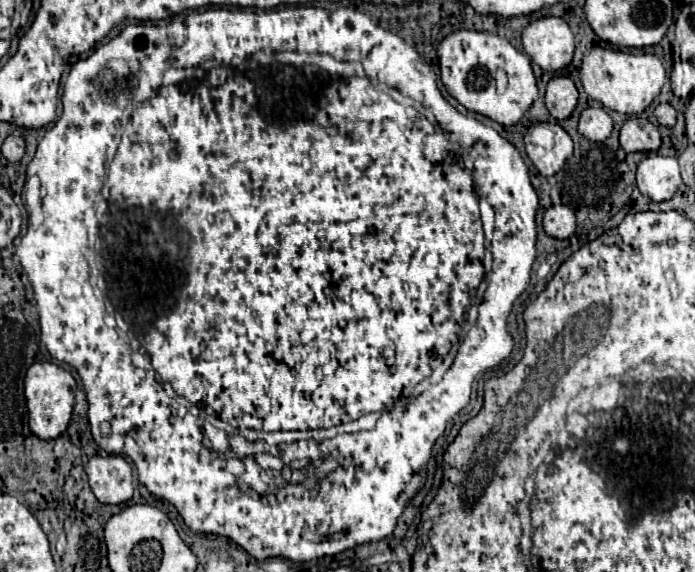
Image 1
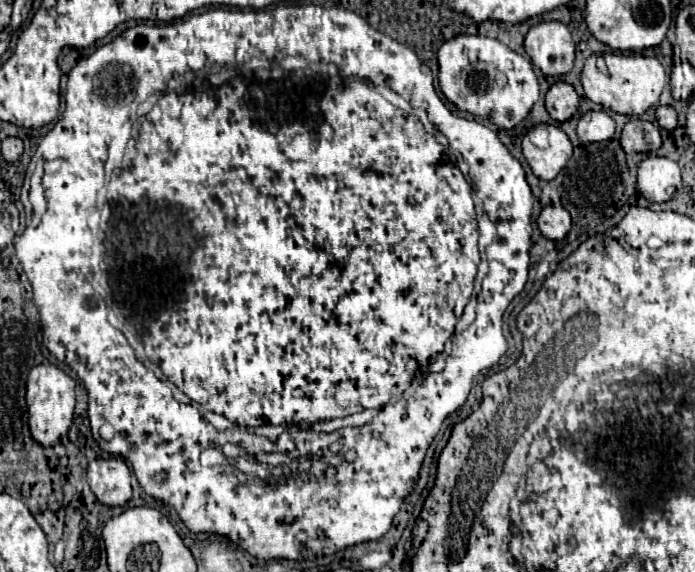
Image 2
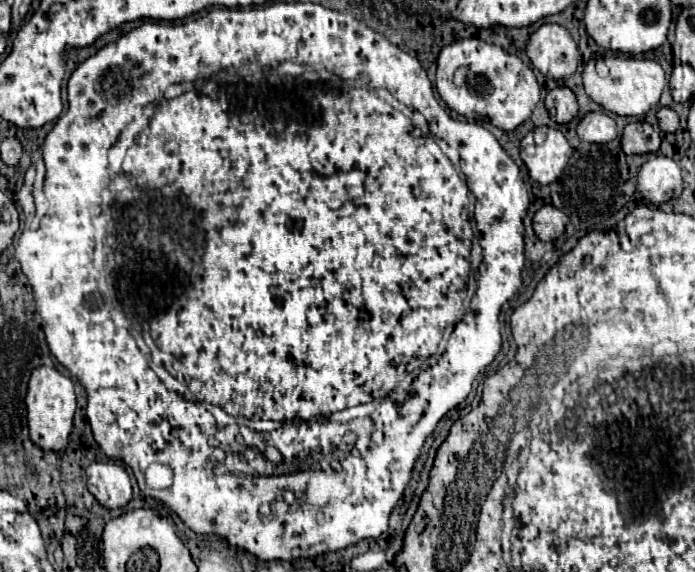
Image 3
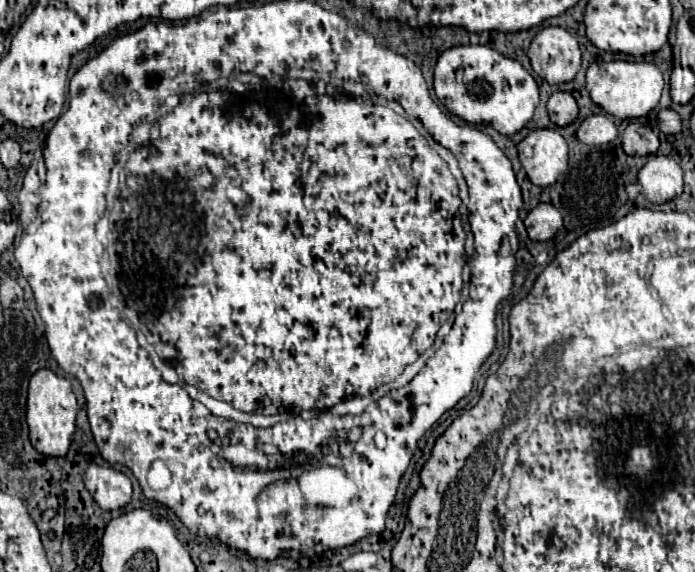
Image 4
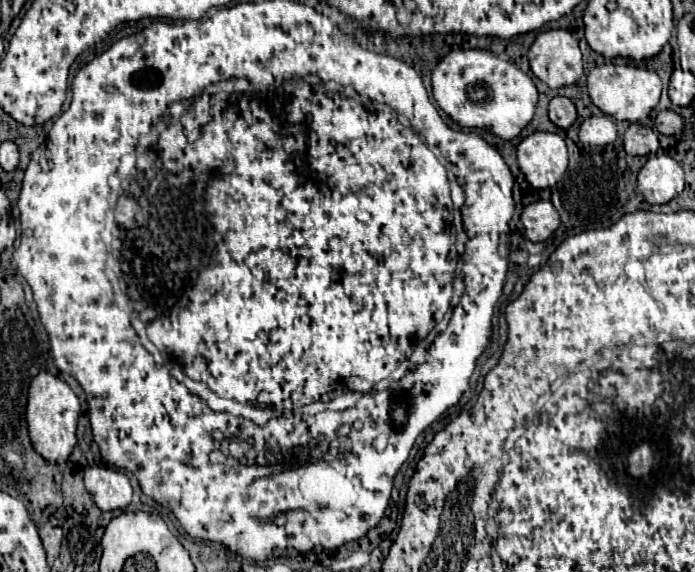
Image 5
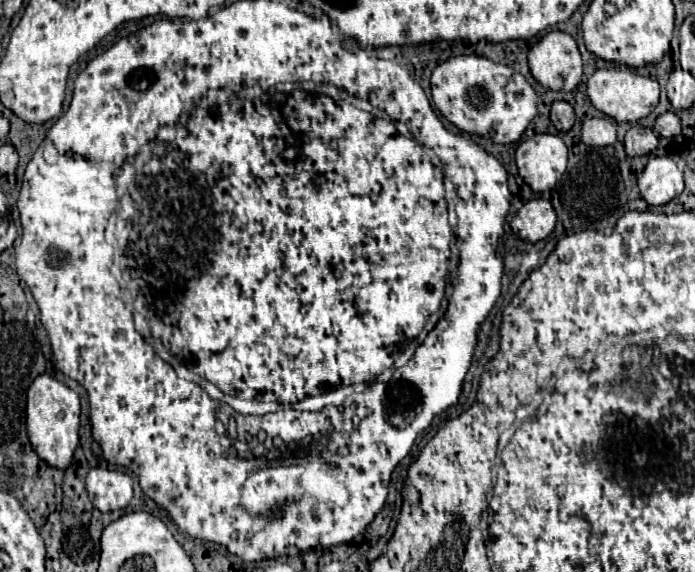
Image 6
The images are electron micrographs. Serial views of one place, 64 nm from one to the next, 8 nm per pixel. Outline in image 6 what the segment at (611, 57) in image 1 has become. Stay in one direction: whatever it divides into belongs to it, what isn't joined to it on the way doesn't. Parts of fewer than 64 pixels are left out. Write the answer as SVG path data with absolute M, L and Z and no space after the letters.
M602 68L596 70L588 78L588 98L590 102L606 116L614 118L616 122L638 122L640 118L646 118L656 106L658 106L660 86L652 78L644 78L640 74L634 74L628 68Z

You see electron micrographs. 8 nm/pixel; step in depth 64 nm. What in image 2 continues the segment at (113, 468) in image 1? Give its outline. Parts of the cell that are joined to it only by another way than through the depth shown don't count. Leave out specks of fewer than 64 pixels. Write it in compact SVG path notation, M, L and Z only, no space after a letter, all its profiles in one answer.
M122 458L92 460L86 478L94 496L106 506L124 506L132 498L132 476Z

